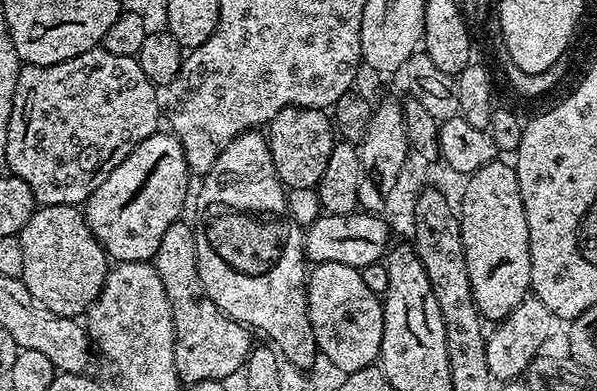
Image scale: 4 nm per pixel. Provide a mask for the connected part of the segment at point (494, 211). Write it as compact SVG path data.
M499 158L488 162L488 166L480 166L480 170L469 173L466 184L466 189L462 192L462 208L460 204L460 219L462 222L462 241L464 242L464 258L468 262L468 278L472 282L472 294L474 301L478 307L478 311L482 313L487 321L499 322L505 319L507 315L522 300L528 296L528 289L530 286L530 239L528 238L528 222L524 214L524 202L520 198L520 182L518 181L518 174L513 163L505 164L505 159Z

